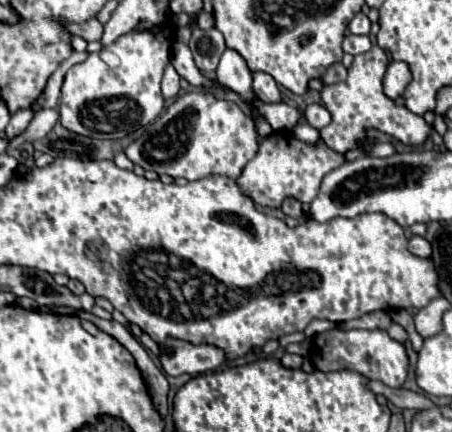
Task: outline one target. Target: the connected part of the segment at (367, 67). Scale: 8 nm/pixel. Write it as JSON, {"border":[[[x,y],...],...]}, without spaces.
{"border":[[[372,46],[368,52],[354,56],[352,66],[348,68],[348,78],[344,82],[324,86],[322,102],[332,114],[330,128],[326,126],[320,130],[320,138],[326,142],[326,146],[344,154],[352,150],[360,138],[366,136],[366,128],[380,130],[410,146],[418,146],[428,138],[430,126],[426,124],[426,120],[406,110],[406,106],[396,106],[382,92],[382,78],[386,74],[386,68],[388,68],[386,52],[380,46]]]}

